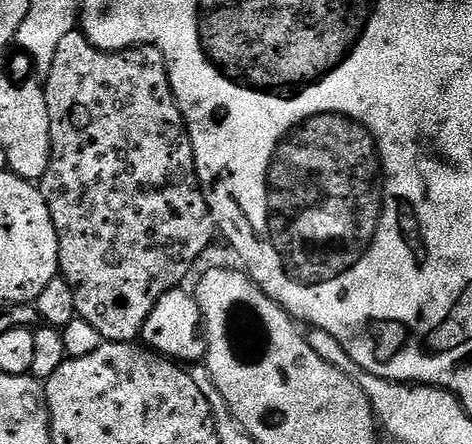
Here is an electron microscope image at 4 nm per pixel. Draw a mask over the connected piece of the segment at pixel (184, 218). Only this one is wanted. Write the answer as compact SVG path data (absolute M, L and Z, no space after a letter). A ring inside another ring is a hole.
M76 28L73 32L69 32L69 36L65 36L65 40L61 40L61 44L57 44L57 52L53 56L53 64L45 72L43 91L45 92L45 104L49 108L49 124L51 125L51 163L46 170L45 176L40 179L39 187L43 199L46 200L47 207L49 208L49 216L53 216L53 224L57 228L57 236L59 237L59 274L69 284L69 288L73 288L76 315L88 321L100 333L103 340L109 342L135 342L142 335L145 324L149 320L149 316L153 312L156 304L170 290L184 285L183 281L186 280L187 273L194 268L195 261L210 248L211 241L217 238L215 218L211 215L211 209L204 198L199 178L196 176L195 157L193 156L191 137L188 135L187 123L183 118L183 113L179 111L179 102L176 100L175 93L171 87L169 72L167 71L167 61L165 60L165 56L155 46L137 46L134 50L116 50L114 52L99 50L83 35L82 29Z

